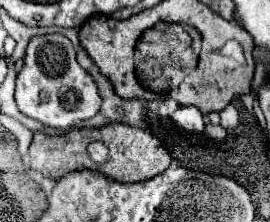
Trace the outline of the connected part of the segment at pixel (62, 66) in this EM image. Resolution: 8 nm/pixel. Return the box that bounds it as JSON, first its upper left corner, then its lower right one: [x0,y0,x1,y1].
[16,34,100,128]

